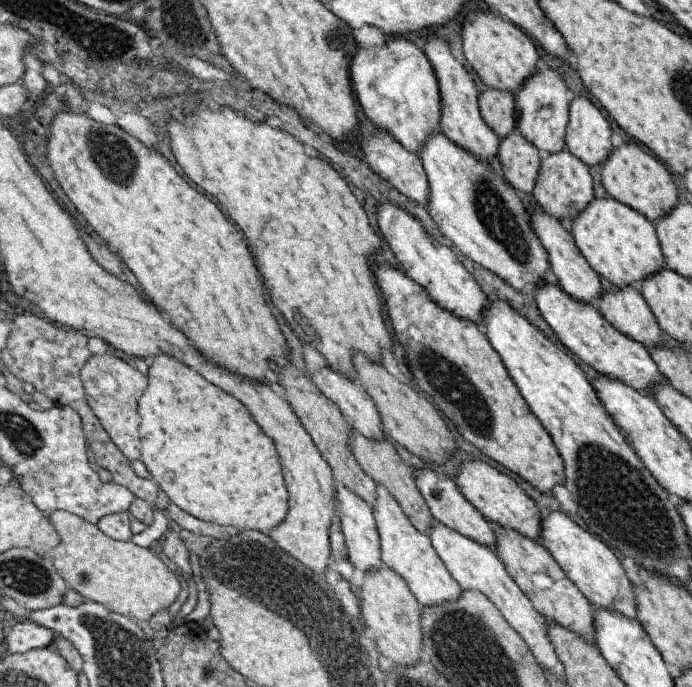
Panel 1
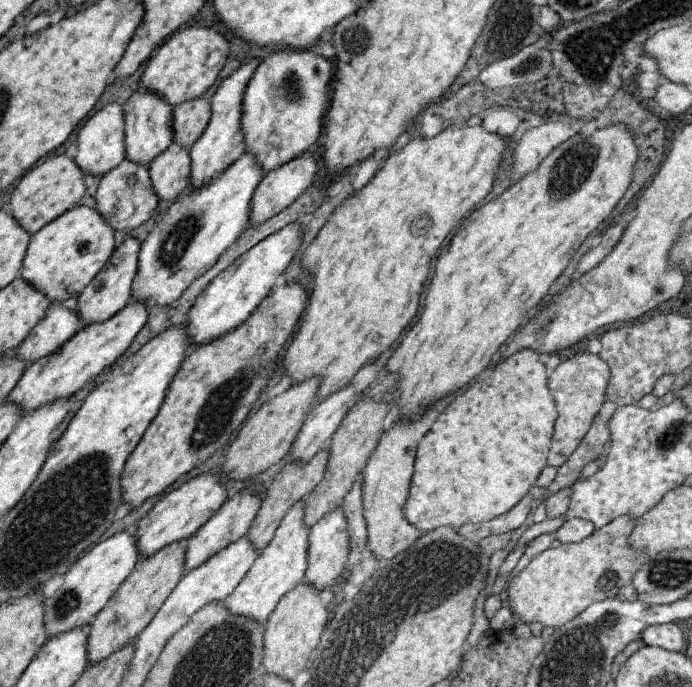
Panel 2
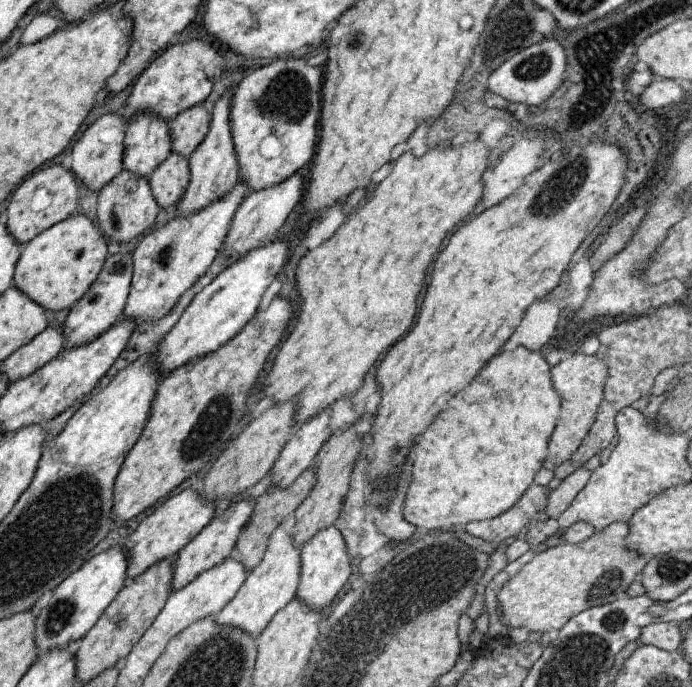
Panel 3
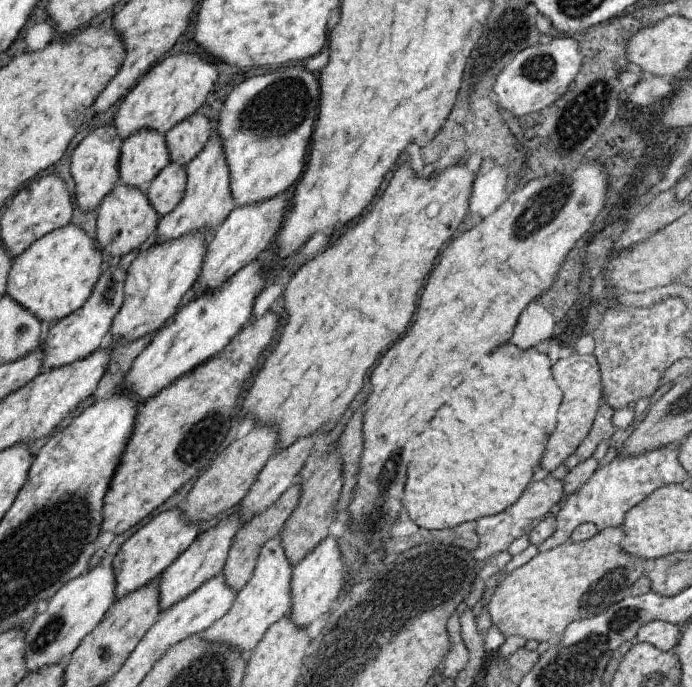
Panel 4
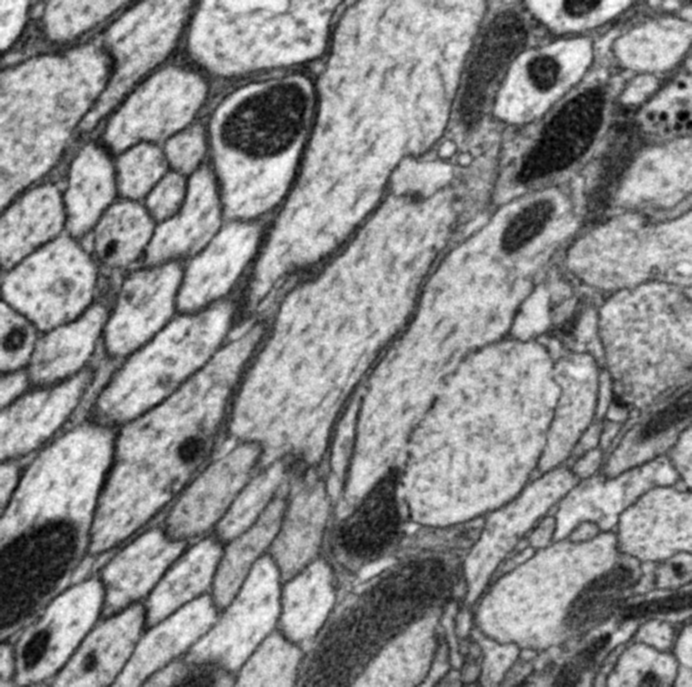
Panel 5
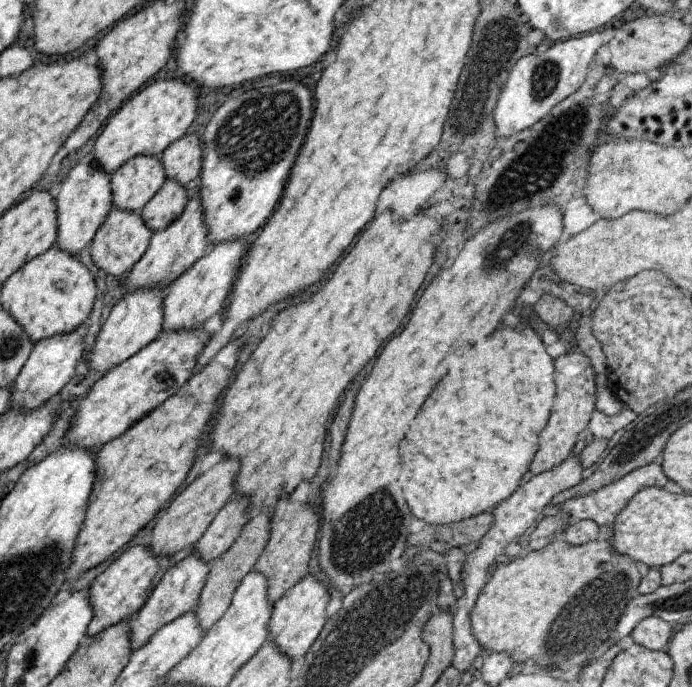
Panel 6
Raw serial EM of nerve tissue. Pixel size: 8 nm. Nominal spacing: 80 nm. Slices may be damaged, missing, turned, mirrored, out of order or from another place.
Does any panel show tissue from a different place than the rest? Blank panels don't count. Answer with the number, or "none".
none

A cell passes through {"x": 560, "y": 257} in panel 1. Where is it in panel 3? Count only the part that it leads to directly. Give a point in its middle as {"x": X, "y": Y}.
{"x": 102, "y": 305}

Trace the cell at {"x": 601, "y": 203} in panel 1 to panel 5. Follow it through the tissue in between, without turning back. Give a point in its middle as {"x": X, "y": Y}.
{"x": 53, "y": 286}

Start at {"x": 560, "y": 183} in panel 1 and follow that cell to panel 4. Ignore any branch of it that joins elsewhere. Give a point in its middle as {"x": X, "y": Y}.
{"x": 124, "y": 219}

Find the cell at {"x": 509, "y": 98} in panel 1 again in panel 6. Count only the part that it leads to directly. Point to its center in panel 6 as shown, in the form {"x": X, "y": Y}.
{"x": 182, "y": 160}

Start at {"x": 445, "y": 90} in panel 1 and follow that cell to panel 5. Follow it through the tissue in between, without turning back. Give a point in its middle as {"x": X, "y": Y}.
{"x": 181, "y": 238}

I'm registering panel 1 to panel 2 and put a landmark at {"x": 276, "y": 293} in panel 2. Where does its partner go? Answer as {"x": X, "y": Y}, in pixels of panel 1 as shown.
{"x": 415, "y": 293}

